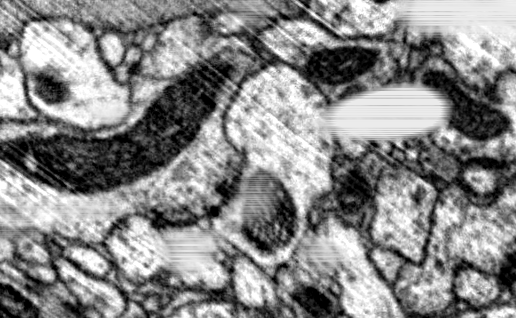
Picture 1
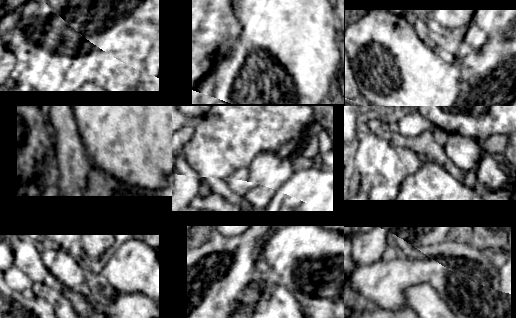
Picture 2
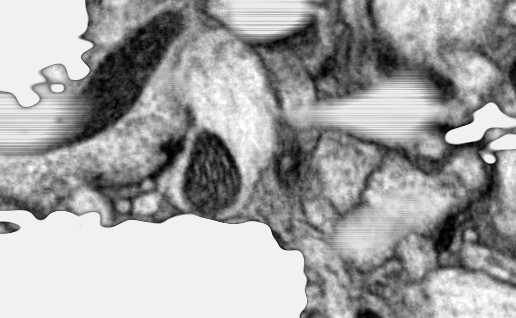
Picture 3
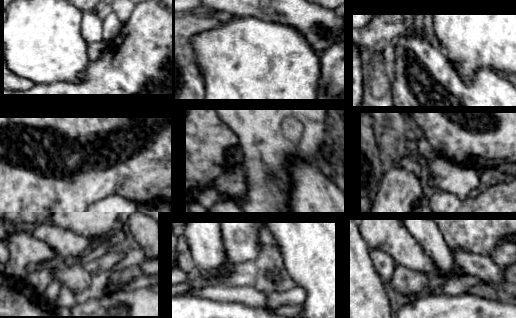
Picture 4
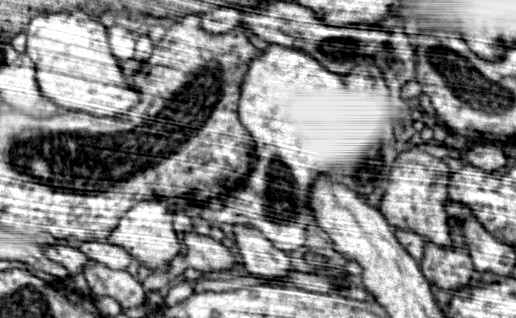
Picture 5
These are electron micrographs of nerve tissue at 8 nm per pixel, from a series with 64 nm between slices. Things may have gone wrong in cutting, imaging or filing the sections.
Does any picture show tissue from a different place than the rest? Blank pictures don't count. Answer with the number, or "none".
none

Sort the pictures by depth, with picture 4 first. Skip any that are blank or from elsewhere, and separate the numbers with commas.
4, 5, 1, 3, 2

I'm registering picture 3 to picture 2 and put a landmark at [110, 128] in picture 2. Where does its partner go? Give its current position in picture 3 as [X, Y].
[404, 22]

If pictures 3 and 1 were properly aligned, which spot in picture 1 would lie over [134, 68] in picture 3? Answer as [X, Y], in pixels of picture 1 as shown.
[194, 104]

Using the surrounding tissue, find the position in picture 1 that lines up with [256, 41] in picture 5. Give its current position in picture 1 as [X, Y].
[250, 48]

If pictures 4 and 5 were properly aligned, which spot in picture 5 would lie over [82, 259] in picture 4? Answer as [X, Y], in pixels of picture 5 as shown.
[132, 270]

